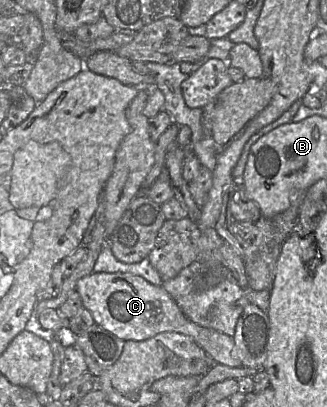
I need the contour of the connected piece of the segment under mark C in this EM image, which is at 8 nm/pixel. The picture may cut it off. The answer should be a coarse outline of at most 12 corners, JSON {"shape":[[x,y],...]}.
{"shape":[[131,273],[77,281],[82,306],[118,338],[192,338],[241,367],[231,336],[191,322],[170,294]]}

